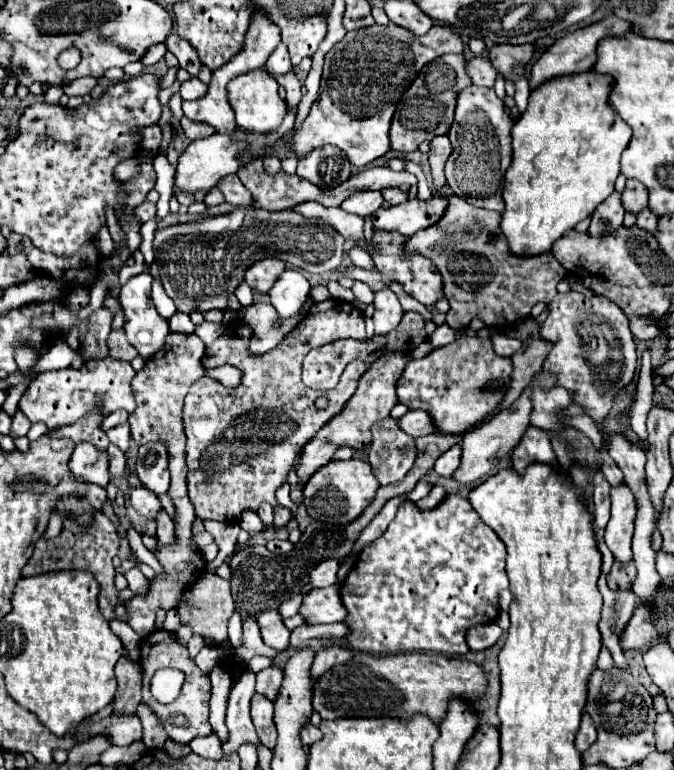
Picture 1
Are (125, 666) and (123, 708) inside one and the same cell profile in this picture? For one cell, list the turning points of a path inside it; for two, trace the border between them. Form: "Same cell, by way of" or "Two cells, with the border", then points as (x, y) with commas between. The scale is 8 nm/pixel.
Same cell, by way of (130, 684)

